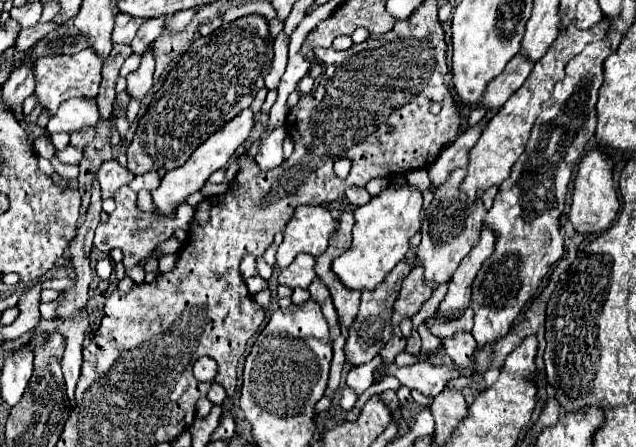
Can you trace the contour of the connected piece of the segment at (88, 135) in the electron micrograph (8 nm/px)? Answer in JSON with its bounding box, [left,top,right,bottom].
[70,128,94,150]

